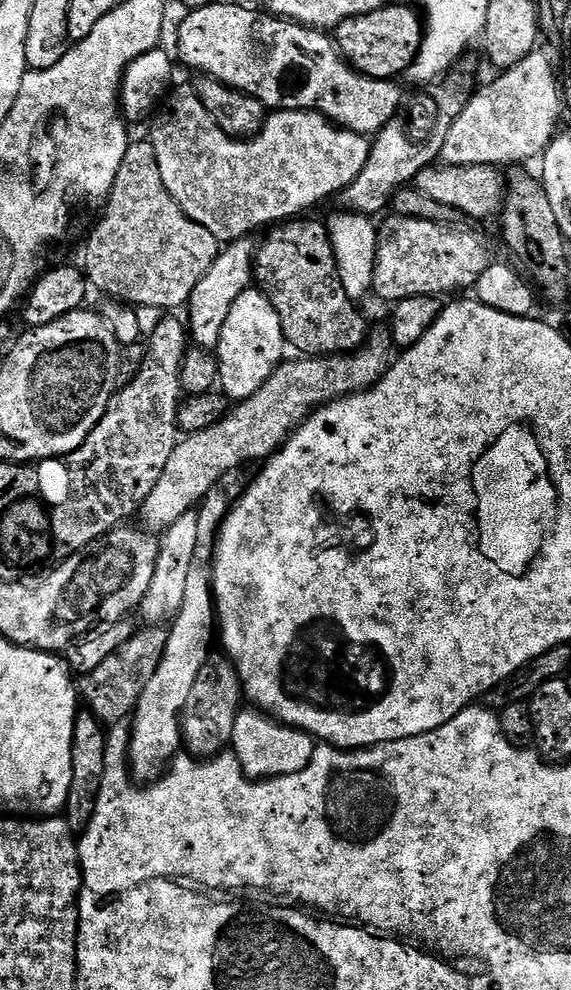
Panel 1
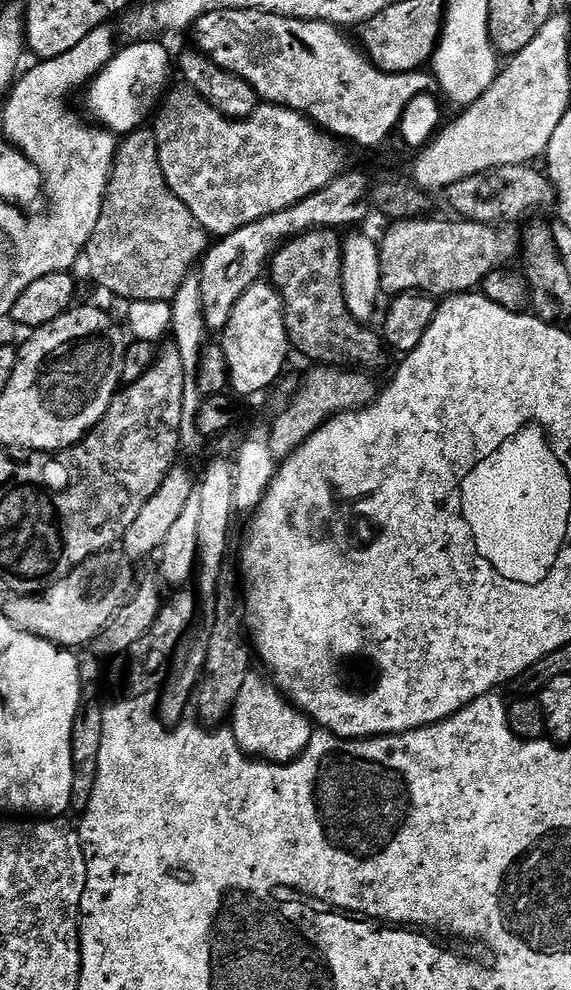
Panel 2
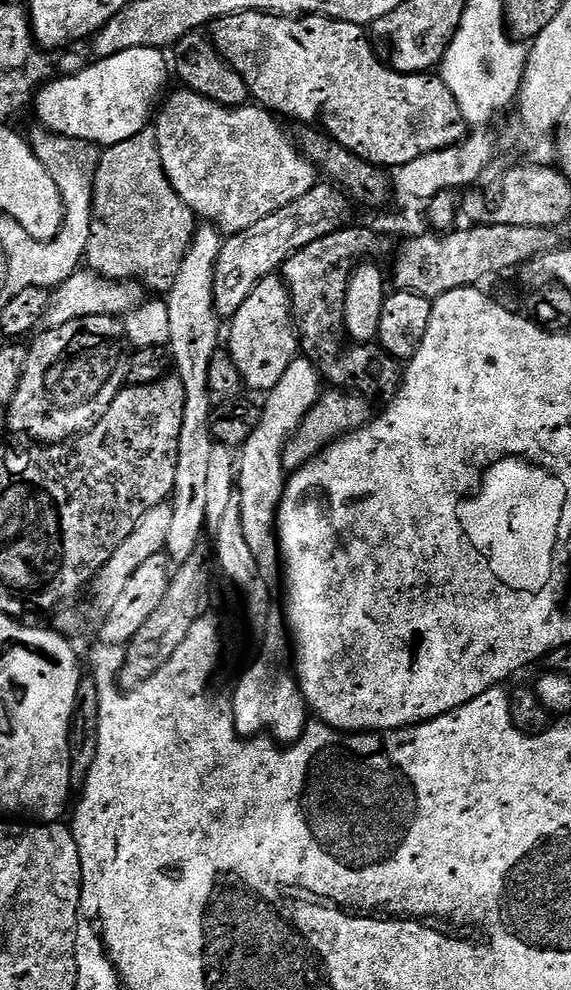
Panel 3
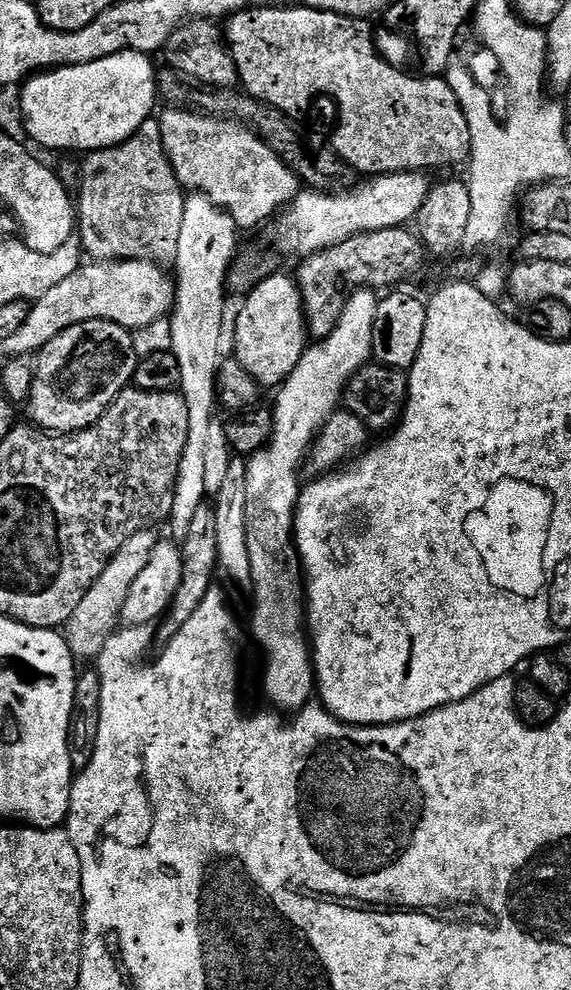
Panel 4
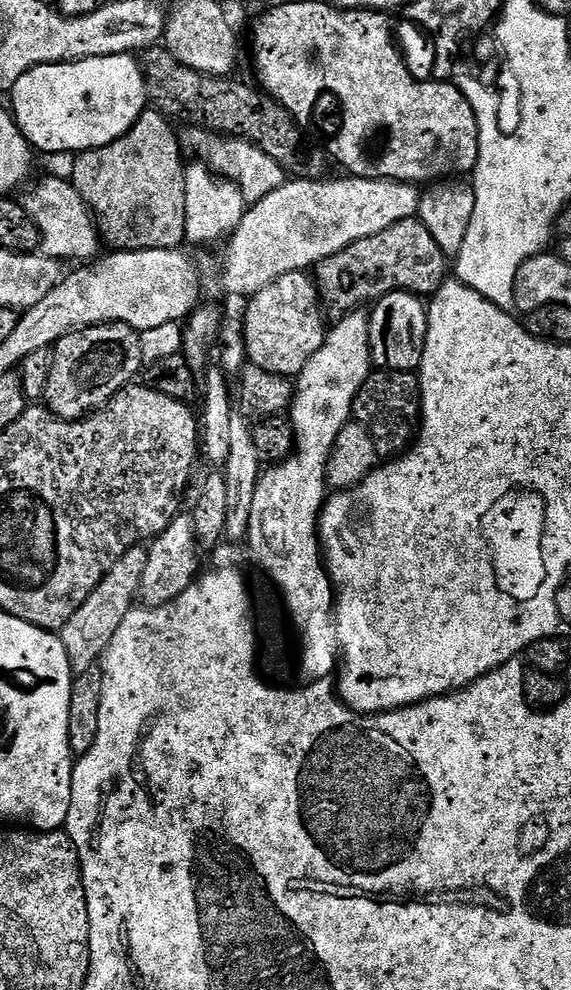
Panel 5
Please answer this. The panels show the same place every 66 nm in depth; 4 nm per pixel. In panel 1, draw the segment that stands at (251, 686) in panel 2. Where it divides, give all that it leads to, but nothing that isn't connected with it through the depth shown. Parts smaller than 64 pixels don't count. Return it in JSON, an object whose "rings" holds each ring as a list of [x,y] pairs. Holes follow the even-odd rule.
{"rings":[[[237,711],[236,720],[232,726],[230,751],[240,763],[240,771],[250,780],[262,780],[273,776],[298,774],[307,766],[314,750],[318,747],[317,741],[298,728],[289,728],[287,724],[273,720],[271,716],[259,711]]]}

